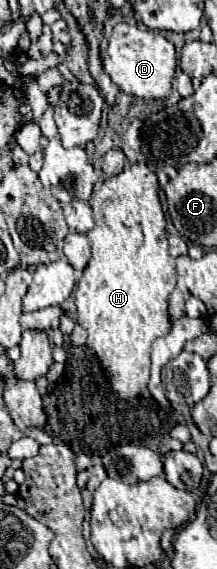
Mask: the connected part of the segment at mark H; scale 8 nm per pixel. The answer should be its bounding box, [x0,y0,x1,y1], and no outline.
[75,164,175,398]

